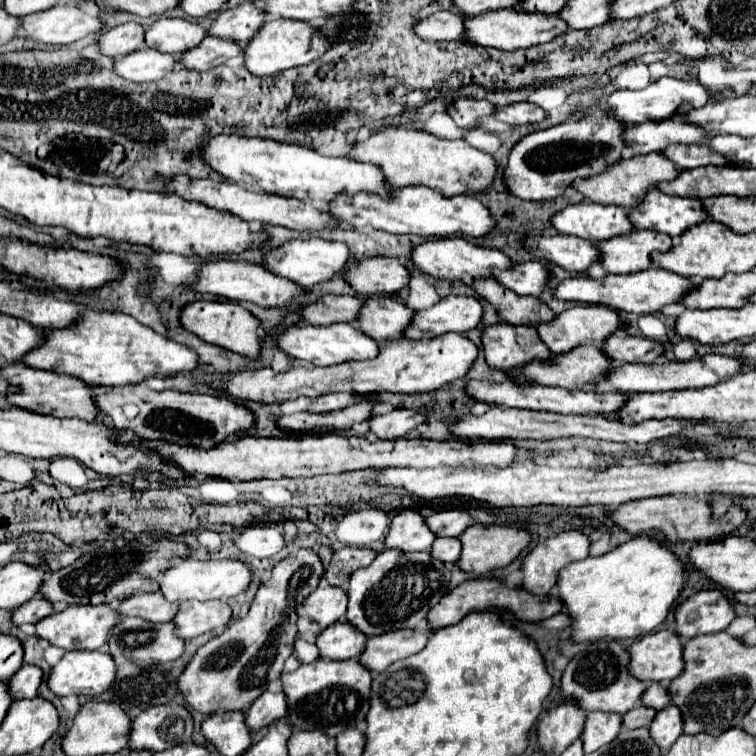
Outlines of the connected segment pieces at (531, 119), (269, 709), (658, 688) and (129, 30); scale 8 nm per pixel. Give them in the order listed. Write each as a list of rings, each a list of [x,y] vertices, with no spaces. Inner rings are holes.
[[[512,103],[512,105],[504,105],[498,107],[494,111],[494,119],[498,121],[506,121],[510,125],[524,125],[524,123],[538,123],[546,117],[546,113],[532,105],[532,103]]]
[[[264,691],[248,709],[246,713],[246,725],[250,727],[252,733],[256,733],[258,729],[268,727],[272,721],[276,721],[278,717],[284,717],[288,711],[286,707],[286,695],[280,693],[272,693],[272,691]]]
[[[654,681],[650,683],[650,687],[644,691],[644,697],[642,697],[642,703],[644,705],[650,705],[654,709],[664,709],[668,703],[672,703],[672,697],[668,693],[668,687],[660,681]]]
[[[124,23],[100,35],[98,47],[104,55],[124,57],[126,53],[138,51],[144,47],[144,25]]]

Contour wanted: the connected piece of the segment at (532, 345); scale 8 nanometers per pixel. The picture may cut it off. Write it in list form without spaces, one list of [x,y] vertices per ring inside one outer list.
[[[496,323],[484,327],[482,349],[486,363],[494,369],[514,369],[534,359],[550,359],[550,349],[536,337],[534,327]]]

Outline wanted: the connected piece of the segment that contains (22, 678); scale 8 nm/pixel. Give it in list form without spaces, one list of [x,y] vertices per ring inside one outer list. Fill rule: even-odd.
[[[24,665],[8,683],[14,699],[32,699],[38,695],[38,687],[42,683],[42,669],[36,665]]]

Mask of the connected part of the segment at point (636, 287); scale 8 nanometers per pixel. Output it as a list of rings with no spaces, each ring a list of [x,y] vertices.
[[[646,269],[640,273],[628,273],[628,275],[606,275],[602,279],[592,279],[588,275],[576,275],[576,277],[568,277],[564,279],[552,293],[558,299],[564,301],[575,301],[576,303],[590,303],[590,305],[604,305],[604,307],[612,307],[618,311],[626,311],[626,313],[636,313],[636,315],[644,315],[644,313],[654,313],[660,307],[668,305],[668,303],[678,303],[682,301],[682,295],[692,289],[692,283],[686,277],[680,277],[676,273],[664,271],[664,269]]]

